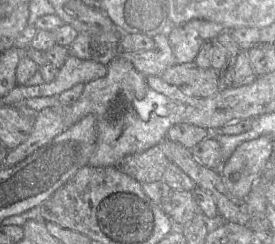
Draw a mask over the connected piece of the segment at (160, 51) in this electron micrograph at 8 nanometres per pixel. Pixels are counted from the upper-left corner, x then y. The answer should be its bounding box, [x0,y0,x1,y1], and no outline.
[119,33,177,76]

